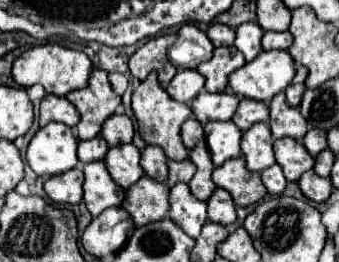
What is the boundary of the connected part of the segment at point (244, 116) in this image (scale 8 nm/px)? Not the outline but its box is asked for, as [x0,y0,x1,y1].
[232,99,270,131]

